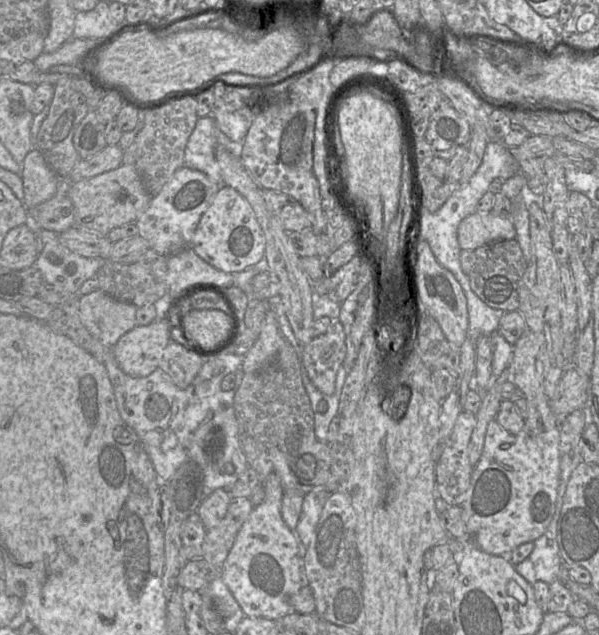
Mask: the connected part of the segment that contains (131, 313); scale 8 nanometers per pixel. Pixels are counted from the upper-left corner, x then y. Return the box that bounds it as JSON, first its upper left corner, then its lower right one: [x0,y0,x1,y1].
[79,288,137,346]

